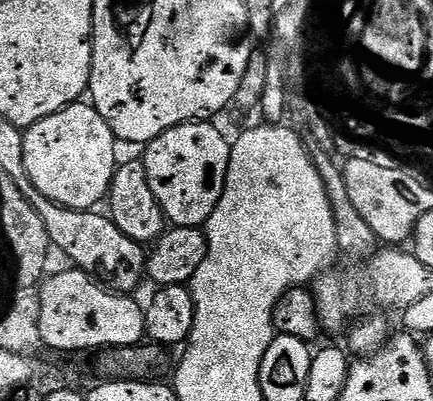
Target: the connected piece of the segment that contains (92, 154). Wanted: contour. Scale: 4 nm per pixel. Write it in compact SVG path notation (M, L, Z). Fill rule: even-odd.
M89 102L70 103L64 109L36 121L25 128L24 169L40 193L69 210L88 211L110 193L110 182L120 156L108 121Z

